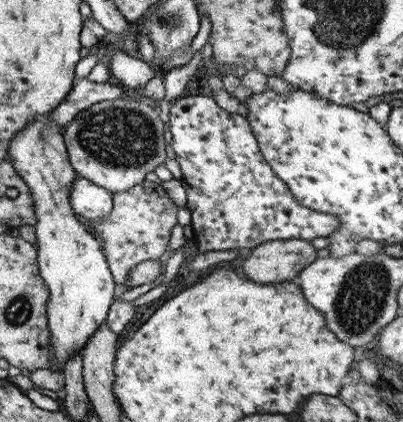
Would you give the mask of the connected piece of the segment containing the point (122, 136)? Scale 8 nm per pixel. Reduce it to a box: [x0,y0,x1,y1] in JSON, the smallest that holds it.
[62,99,164,194]

